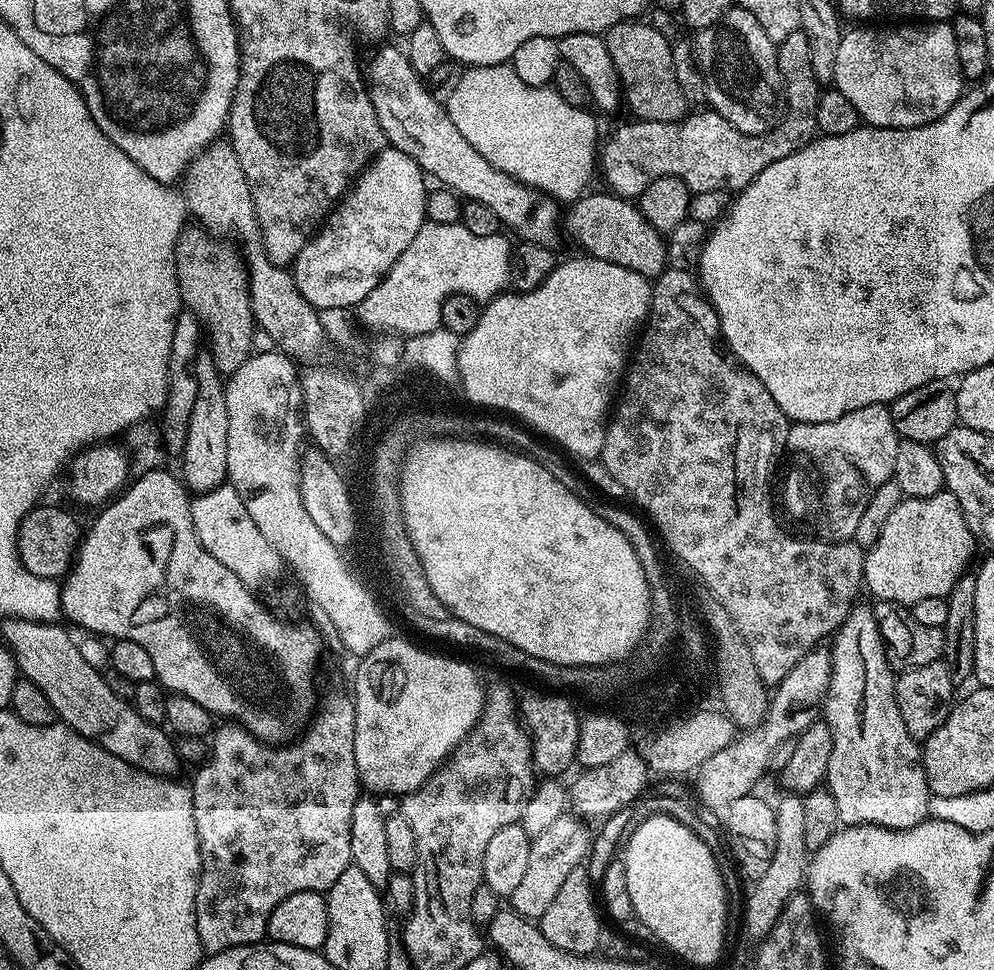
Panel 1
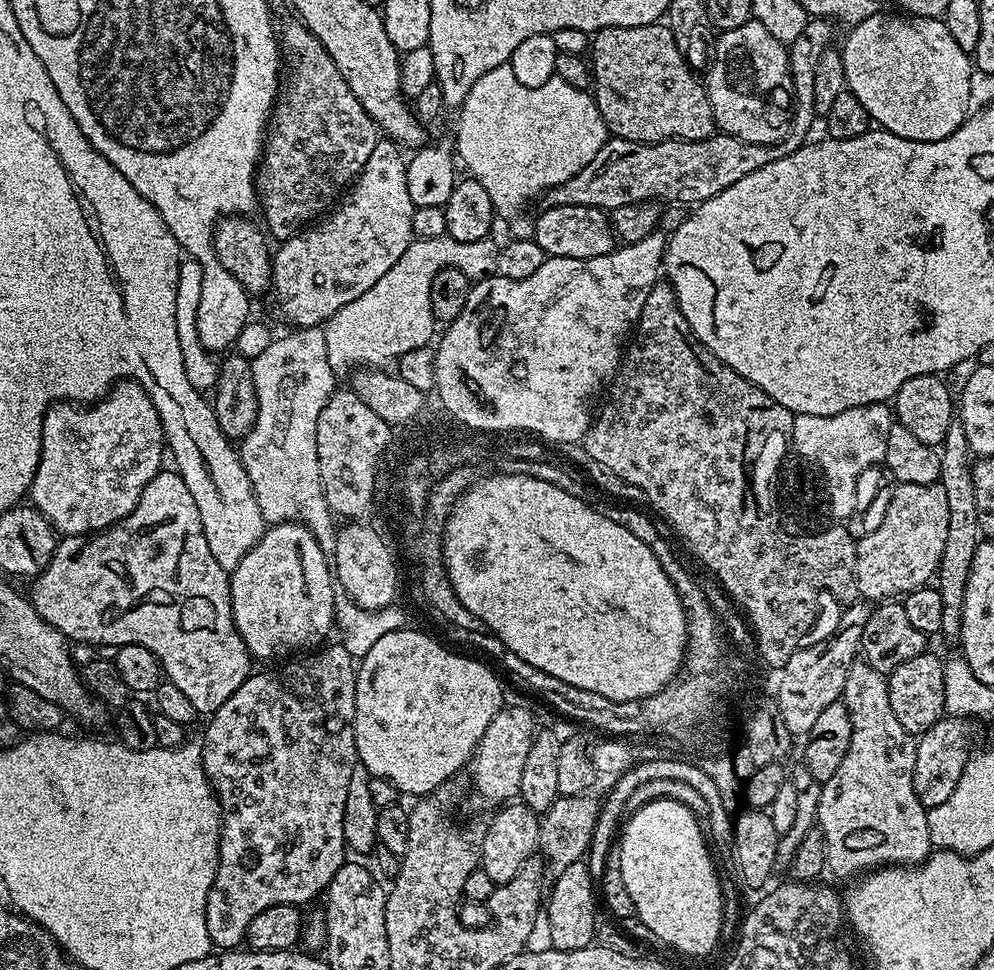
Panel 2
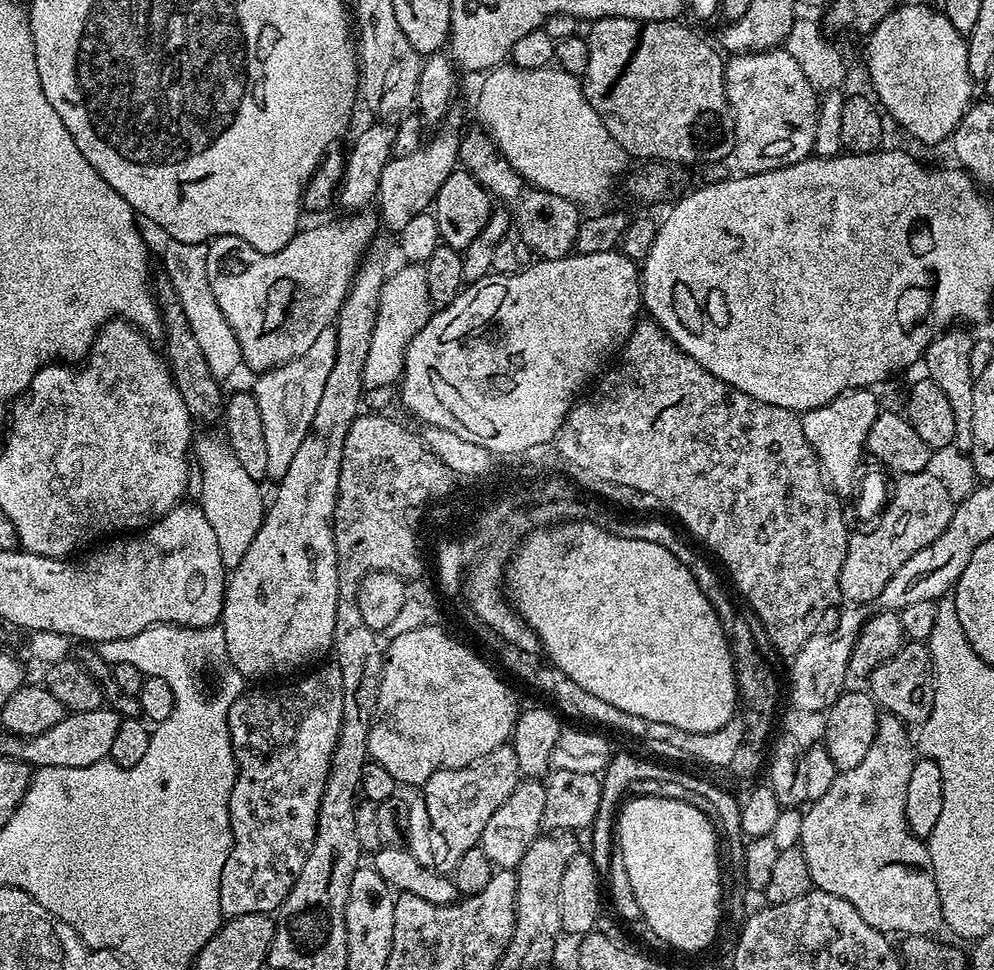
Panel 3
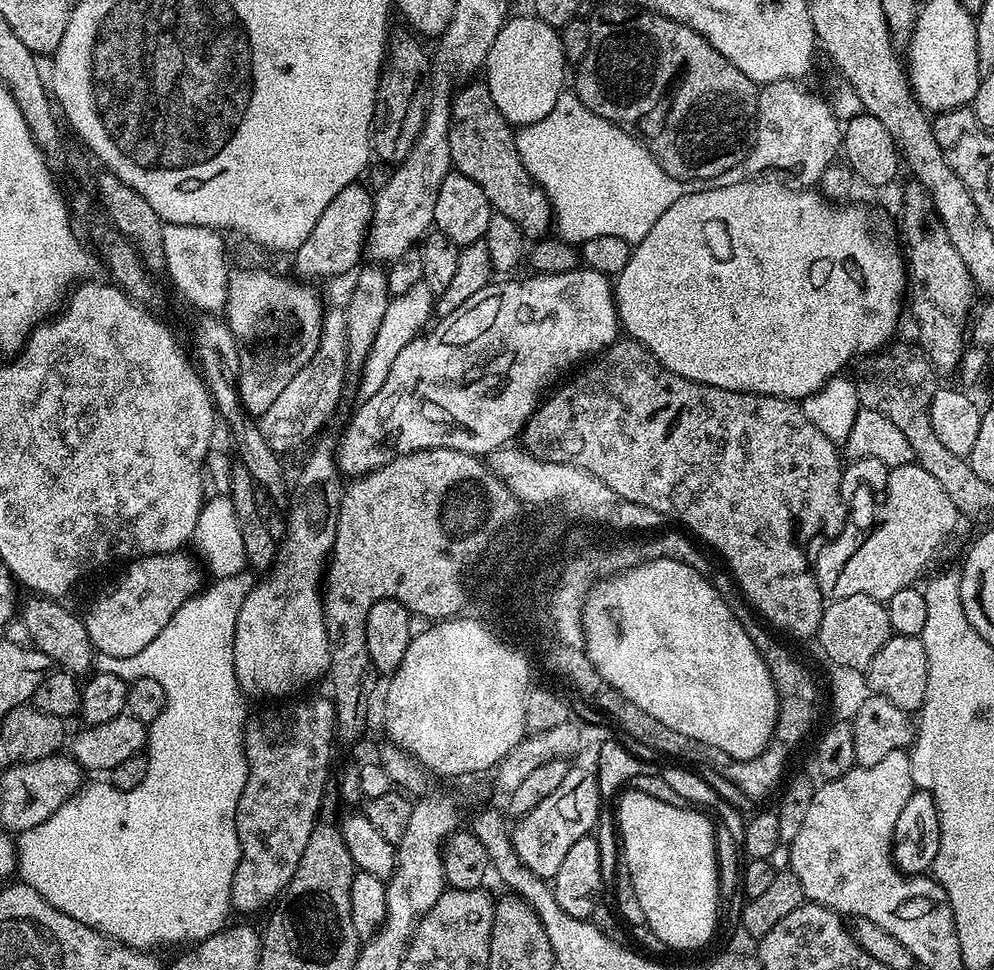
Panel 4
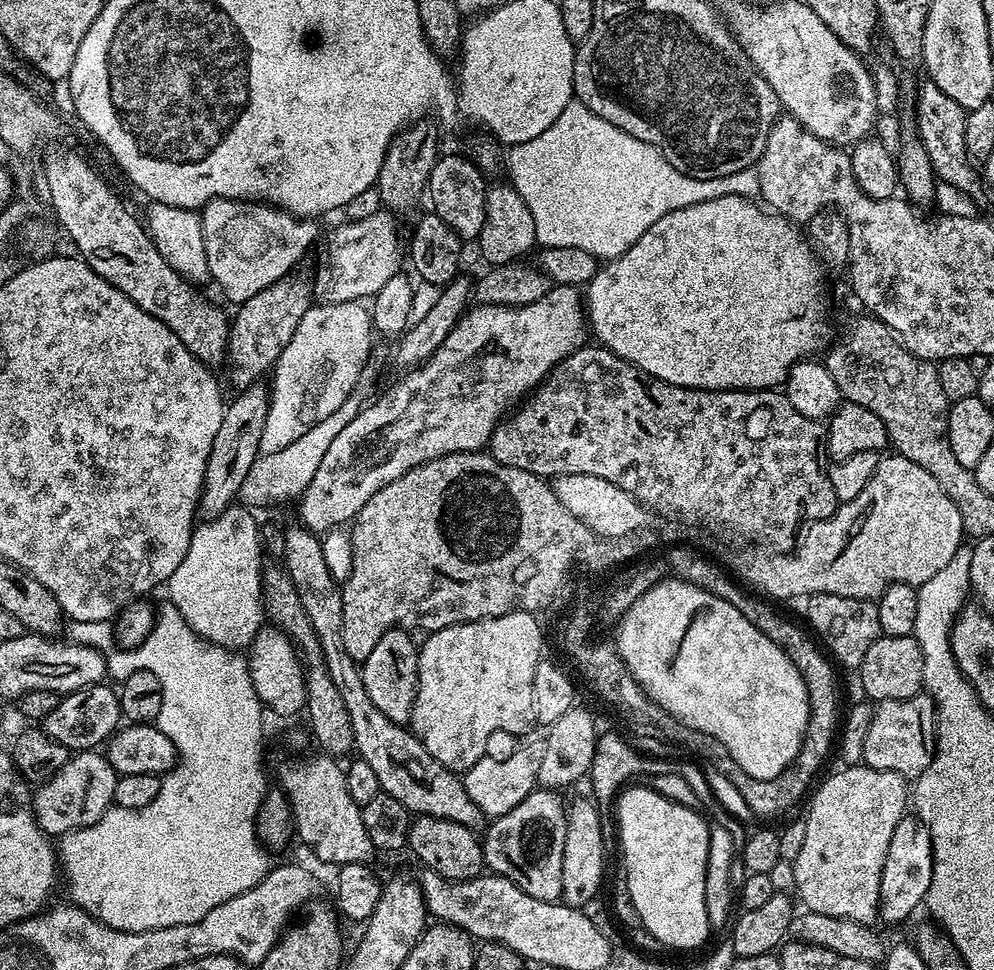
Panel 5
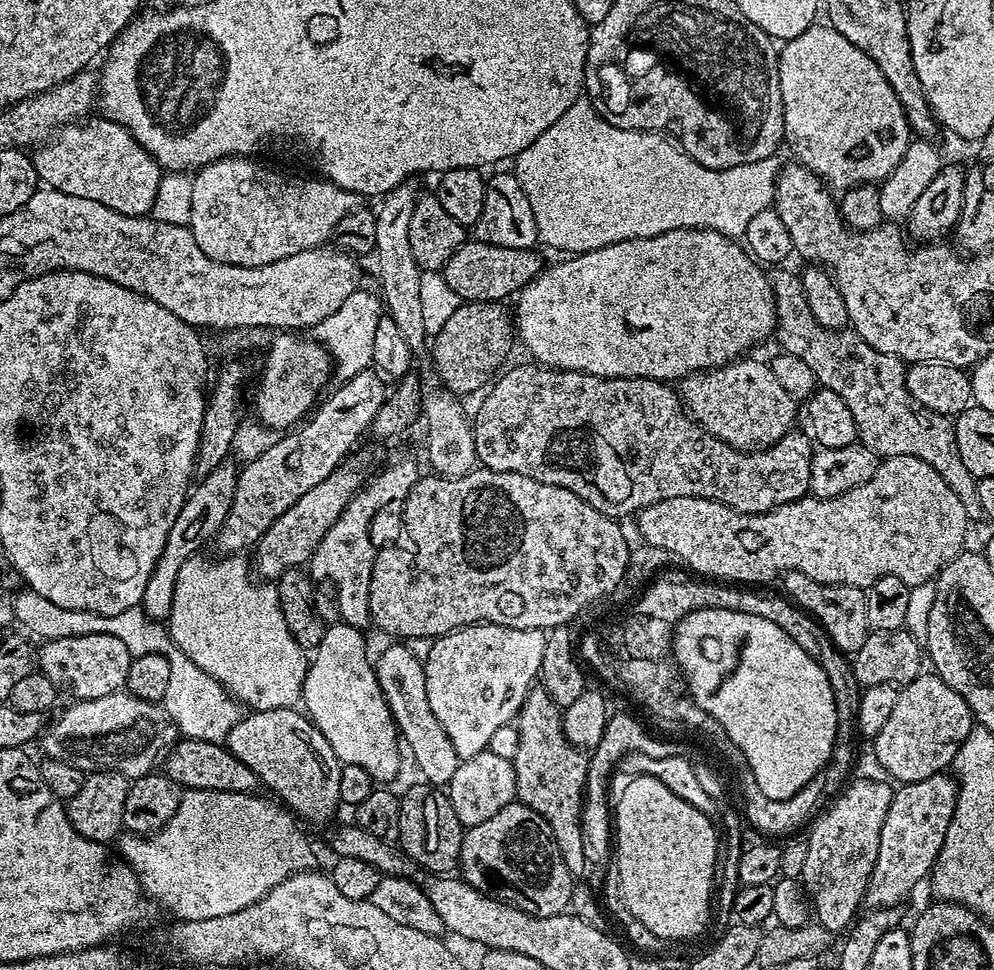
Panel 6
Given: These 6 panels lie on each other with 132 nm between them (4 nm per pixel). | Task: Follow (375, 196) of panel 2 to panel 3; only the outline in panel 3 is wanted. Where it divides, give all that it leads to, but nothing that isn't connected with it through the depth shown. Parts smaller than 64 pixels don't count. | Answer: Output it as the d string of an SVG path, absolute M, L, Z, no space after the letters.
M360 210L349 220L332 220L329 224L320 224L317 228L308 228L297 231L294 238L290 238L290 242L286 242L286 246L282 246L282 250L277 252L259 252L254 250L254 246L250 246L250 242L246 242L237 236L215 236L208 244L208 253L206 254L206 278L210 278L210 290L214 290L214 302L218 302L218 310L222 310L222 314L226 318L226 322L233 328L234 334L237 335L238 344L241 347L241 358L243 367L253 368L256 374L269 372L271 368L276 368L279 364L290 362L296 356L306 354L306 350L310 350L310 346L314 346L314 338L318 338L318 334L322 334L322 330L333 327L336 315L340 313L342 302L346 298L346 294L350 290L353 278L356 277L356 270L360 267L365 259L368 247L372 244L372 239L376 236L376 224L378 228L378 216L372 210Z

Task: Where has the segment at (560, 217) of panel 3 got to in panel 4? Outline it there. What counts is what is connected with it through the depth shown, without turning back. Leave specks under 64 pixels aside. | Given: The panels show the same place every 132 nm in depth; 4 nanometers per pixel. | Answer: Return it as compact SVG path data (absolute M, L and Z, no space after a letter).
M478 81L465 83L455 91L452 98L450 156L453 169L466 175L471 181L478 182L492 208L510 218L522 230L525 238L547 237L554 228L554 205L542 190L542 186L526 170L518 154L515 131L495 105L487 83Z

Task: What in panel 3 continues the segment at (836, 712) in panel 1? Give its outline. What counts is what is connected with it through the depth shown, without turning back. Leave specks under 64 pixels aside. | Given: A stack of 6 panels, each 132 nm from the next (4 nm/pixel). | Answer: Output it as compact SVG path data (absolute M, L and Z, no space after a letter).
M881 715L874 742L870 746L870 750L866 750L866 758L862 758L862 762L858 766L840 772L834 778L834 786L830 786L830 790L826 790L826 794L822 794L822 798L813 800L807 805L807 808L809 807L808 813L805 814L804 821L800 824L798 844L806 854L806 866L810 866L810 878L813 885L824 892L834 894L838 898L846 898L846 902L850 902L850 906L854 906L854 910L858 910L858 914L862 914L862 918L866 918L866 922L870 922L870 926L881 929L888 934L900 932L899 934L904 936L935 937L937 935L936 931L942 928L944 924L944 915L940 909L940 895L938 894L936 879L932 873L928 845L921 837L912 835L912 831L908 828L906 822L906 785L910 783L910 770L914 770L918 759L917 753L914 751L913 737L911 740L908 737L908 732L909 729L897 716Z

